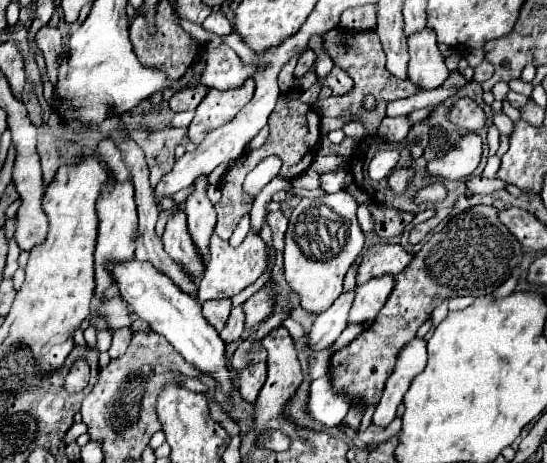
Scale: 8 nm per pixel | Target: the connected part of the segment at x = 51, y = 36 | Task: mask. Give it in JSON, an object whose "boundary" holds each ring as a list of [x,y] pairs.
{"boundary":[[[43,27],[37,35],[39,39],[39,47],[43,51],[45,57],[45,65],[47,65],[47,75],[53,87],[57,87],[57,79],[59,79],[59,61],[65,57],[63,55],[63,35],[57,33],[55,29],[47,29]]]}

